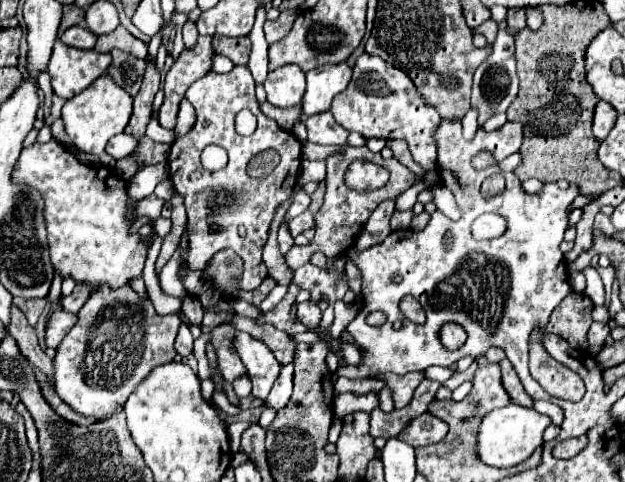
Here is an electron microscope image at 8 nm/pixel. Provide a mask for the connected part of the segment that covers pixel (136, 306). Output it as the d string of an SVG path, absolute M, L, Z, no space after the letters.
M99 286L91 292L85 306L79 310L79 320L71 332L57 346L55 356L55 392L59 398L71 406L77 414L85 418L103 420L115 414L119 406L129 398L135 386L159 364L167 364L175 358L175 336L181 326L177 314L159 316L151 300L141 298L131 286L121 286L111 290L109 286Z

